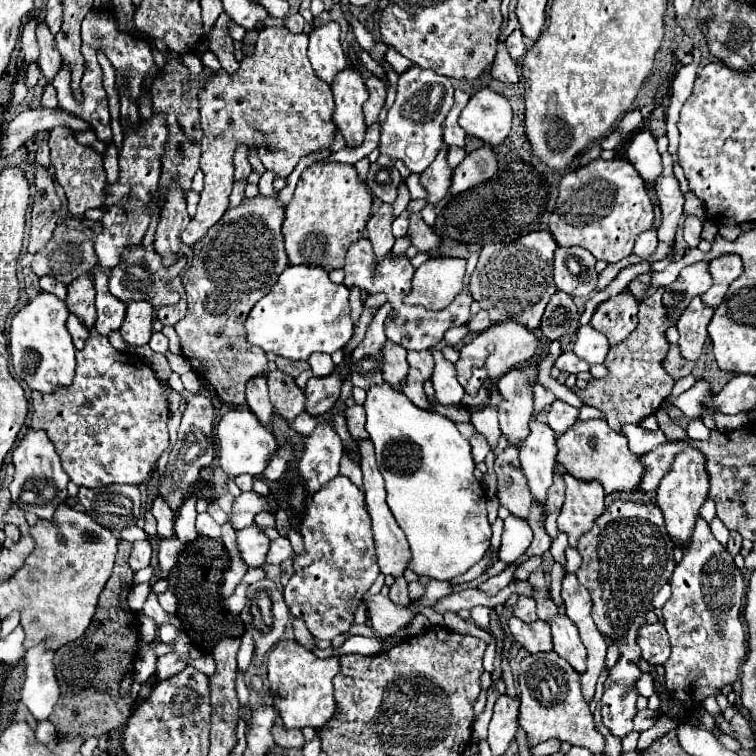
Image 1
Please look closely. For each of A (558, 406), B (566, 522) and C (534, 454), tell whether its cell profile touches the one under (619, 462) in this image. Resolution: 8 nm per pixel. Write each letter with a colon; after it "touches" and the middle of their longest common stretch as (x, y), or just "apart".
A: touches (568, 428)
B: touches (588, 479)
C: touches (556, 448)

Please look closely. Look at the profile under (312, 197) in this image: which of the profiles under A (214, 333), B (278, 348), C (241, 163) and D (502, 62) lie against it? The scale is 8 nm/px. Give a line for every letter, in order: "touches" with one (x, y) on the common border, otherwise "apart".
A: touches (283, 238)
B: touches (310, 265)
C: apart
D: apart

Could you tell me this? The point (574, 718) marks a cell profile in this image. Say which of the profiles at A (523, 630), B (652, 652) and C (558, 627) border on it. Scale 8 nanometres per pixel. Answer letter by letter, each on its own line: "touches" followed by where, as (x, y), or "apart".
A: touches (542, 651)
B: apart
C: touches (567, 661)

